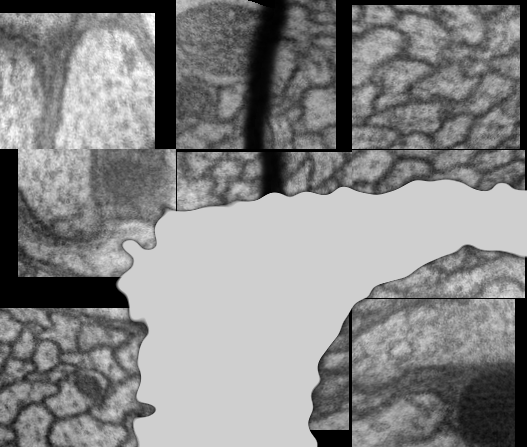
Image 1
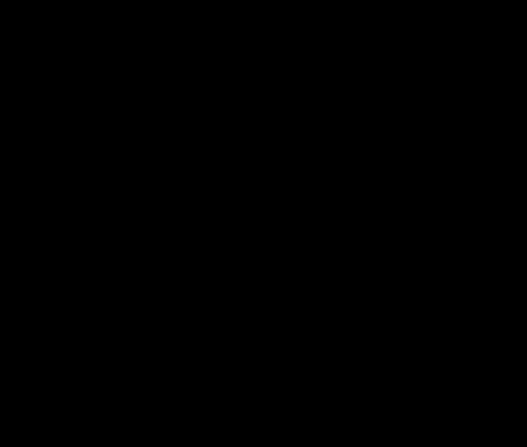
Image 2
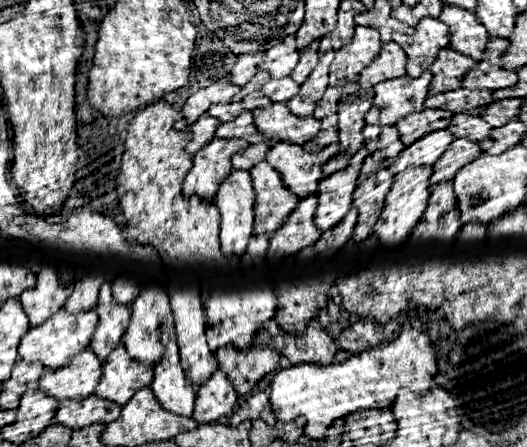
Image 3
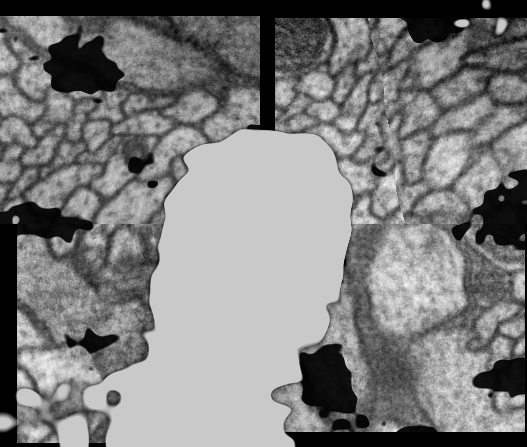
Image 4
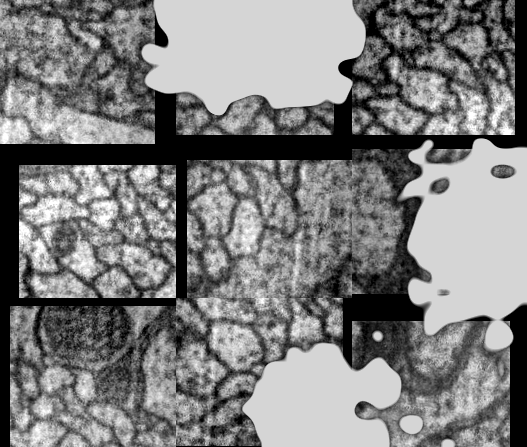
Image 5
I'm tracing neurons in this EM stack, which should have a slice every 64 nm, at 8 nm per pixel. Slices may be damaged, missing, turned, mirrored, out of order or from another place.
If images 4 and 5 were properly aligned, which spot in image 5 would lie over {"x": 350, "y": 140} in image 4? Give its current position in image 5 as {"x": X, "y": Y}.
{"x": 20, "y": 437}

